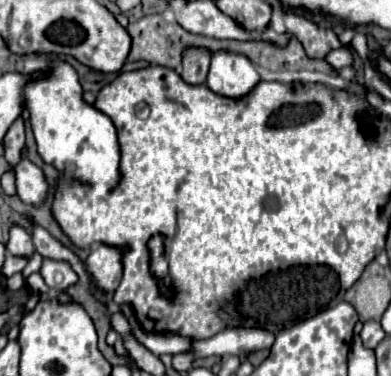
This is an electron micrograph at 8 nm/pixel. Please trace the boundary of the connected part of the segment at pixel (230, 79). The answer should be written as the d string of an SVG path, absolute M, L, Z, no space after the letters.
M226 50L212 54L212 64L206 80L212 92L228 98L240 98L248 94L258 82L260 74L244 54L232 54Z

